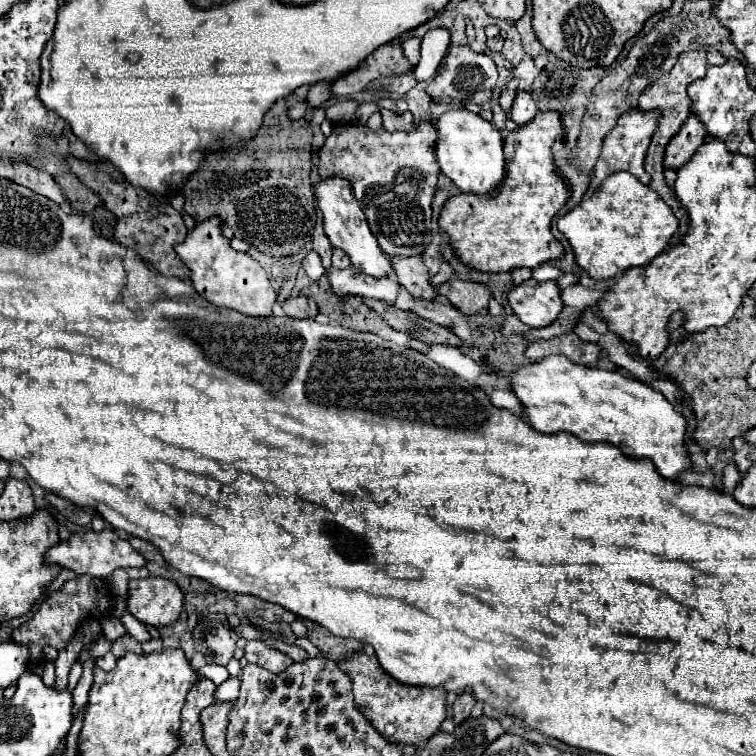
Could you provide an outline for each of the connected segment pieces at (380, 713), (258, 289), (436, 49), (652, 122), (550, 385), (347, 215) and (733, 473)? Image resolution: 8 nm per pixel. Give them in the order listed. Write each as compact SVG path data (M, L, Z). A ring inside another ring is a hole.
M362 651L354 653L352 657L344 657L338 661L338 665L354 683L354 703L386 741L396 745L420 745L430 739L446 719L444 687L412 687L398 683L384 673L376 655L366 655Z
M212 215L210 219L190 229L184 241L174 247L178 257L190 269L190 279L196 293L206 301L216 303L218 307L228 307L250 317L272 315L272 305L276 303L276 291L266 271L250 255L234 251L230 247L230 241L224 237L220 225L222 225L222 219L218 215Z
M430 29L422 37L422 59L414 69L416 81L426 81L436 73L446 49L450 47L450 39L452 35L448 29Z
M630 109L628 113L620 115L618 117L618 123L616 127L604 137L604 143L602 143L602 151L600 151L600 157L594 165L594 173L592 173L592 179L590 179L590 187L588 187L588 195L594 193L598 189L598 185L612 173L618 173L618 171L628 171L632 173L640 183L648 185L650 183L650 175L644 171L644 157L646 157L646 149L650 145L650 139L656 131L656 125L658 125L658 117L660 113L656 111L638 111L638 109Z
M552 355L544 357L544 361L514 369L510 375L510 387L518 397L520 405L524 407L526 421L532 425L532 429L540 433L552 435L566 431L582 441L608 441L632 459L642 459L642 457L652 459L656 471L666 479L674 479L678 473L692 467L684 445L684 433L686 433L684 417L674 411L674 407L666 401L666 397L660 391L636 379L628 379L618 371L600 371L594 367L572 365L572 361L568 361L566 357Z
M332 177L328 181L318 181L318 185L314 187L320 209L324 213L324 233L330 239L330 243L336 249L342 249L352 265L364 273L368 273L370 277L384 277L392 271L390 265L390 257L384 255L384 251L376 245L376 237L372 237L370 229L368 229L368 221L352 193L352 187L348 185L348 181L340 179L340 177Z
M730 461L730 463L726 465L726 469L724 469L724 477L722 477L722 483L724 483L728 489L734 489L734 487L738 485L738 481L740 481L740 473L738 473L736 465Z

